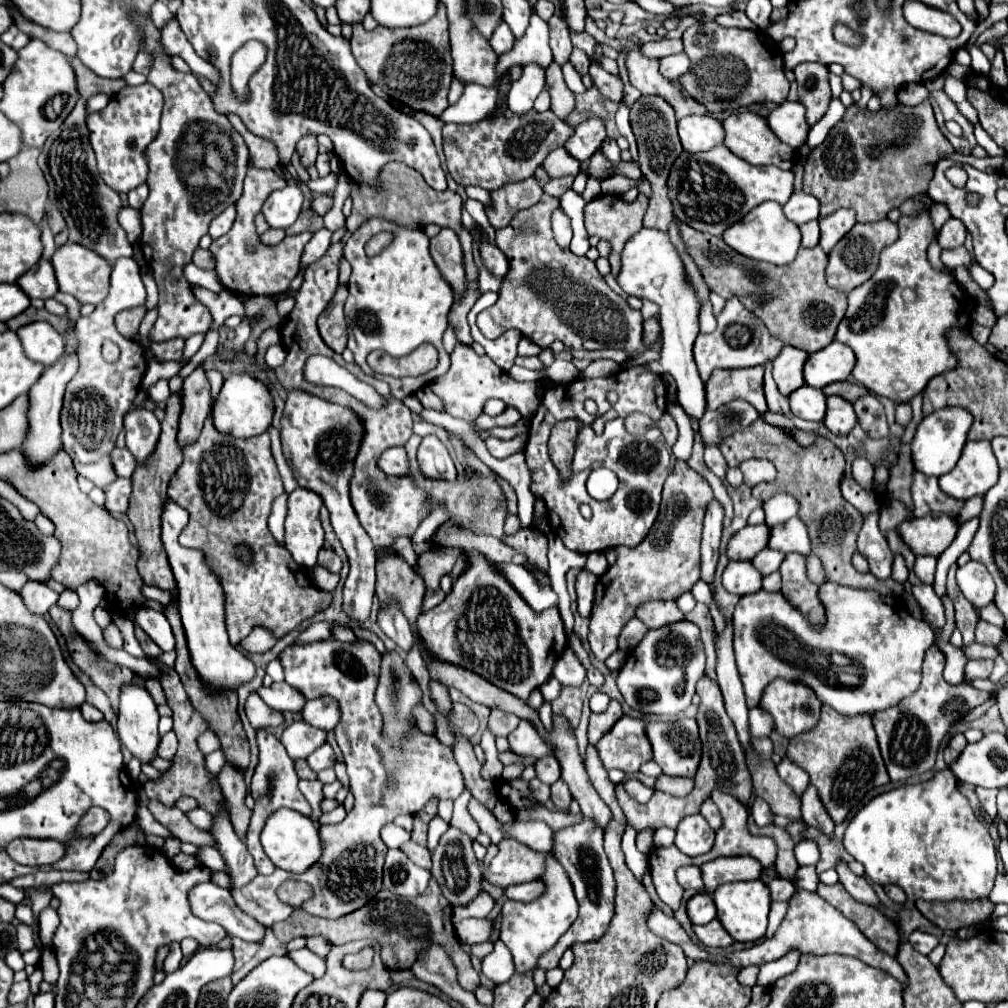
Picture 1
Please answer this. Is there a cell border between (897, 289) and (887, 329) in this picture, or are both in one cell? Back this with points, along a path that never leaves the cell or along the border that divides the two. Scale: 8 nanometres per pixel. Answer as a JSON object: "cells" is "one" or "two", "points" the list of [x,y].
{"cells":"one","points":[[899,309]]}

